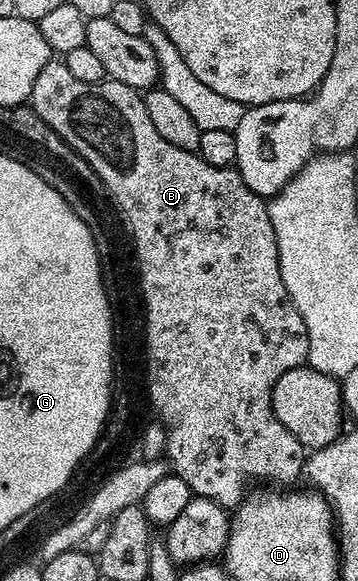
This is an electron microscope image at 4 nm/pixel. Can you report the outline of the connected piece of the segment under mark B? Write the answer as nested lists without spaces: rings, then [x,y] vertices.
[[[52,59],[46,64],[44,71],[36,75],[29,104],[44,123],[54,125],[67,141],[73,142],[89,157],[87,163],[98,177],[101,188],[106,188],[108,197],[118,197],[118,201],[122,201],[122,209],[126,209],[126,217],[130,217],[134,233],[138,233],[138,253],[142,253],[142,277],[146,277],[146,301],[150,301],[150,387],[157,405],[154,411],[157,420],[161,421],[166,429],[165,456],[173,476],[184,479],[193,496],[207,497],[223,507],[234,507],[247,496],[246,484],[249,481],[271,481],[274,484],[271,486],[274,487],[290,487],[298,476],[303,476],[308,450],[299,443],[296,435],[292,435],[292,431],[288,431],[288,427],[284,427],[284,423],[280,423],[280,419],[276,419],[272,407],[272,391],[276,387],[276,379],[280,379],[284,371],[307,364],[310,356],[308,327],[304,327],[304,319],[300,311],[296,311],[280,275],[276,231],[272,231],[272,219],[268,219],[267,202],[251,191],[237,168],[212,166],[211,163],[203,161],[198,153],[172,147],[172,143],[168,143],[164,135],[156,131],[152,119],[148,119],[148,111],[142,99],[143,94],[139,90],[119,81],[107,79],[100,83],[80,83],[80,79],[72,79],[65,63]]]

